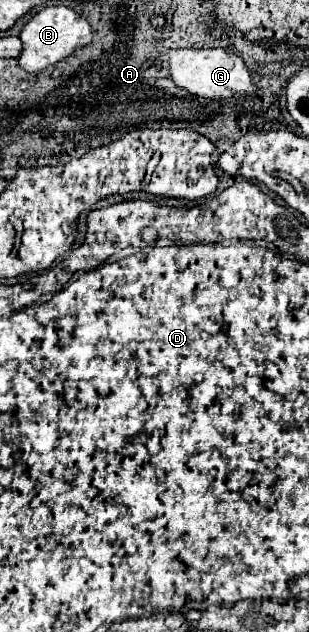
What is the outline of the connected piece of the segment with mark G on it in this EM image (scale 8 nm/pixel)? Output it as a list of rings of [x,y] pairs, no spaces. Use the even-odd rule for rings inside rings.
[[[175,48],[175,50],[167,52],[167,62],[169,62],[169,70],[171,70],[169,78],[177,86],[181,86],[187,92],[197,94],[201,98],[231,98],[233,94],[255,94],[251,74],[249,74],[245,62],[237,54],[227,52],[223,48]]]

